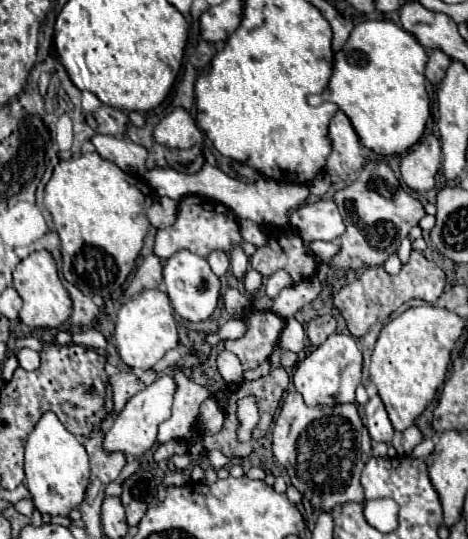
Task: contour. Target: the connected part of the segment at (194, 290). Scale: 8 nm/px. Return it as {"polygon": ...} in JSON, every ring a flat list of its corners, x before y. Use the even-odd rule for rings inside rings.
{"polygon":[[179,251,177,255,173,255,165,267,163,267,163,277,167,283,167,295,171,299,171,305,175,309,175,313,179,317,183,317,185,321,205,321,213,315,217,303,219,303,219,293,221,293,221,281,219,277,211,271,209,263,191,253,191,251]]}

